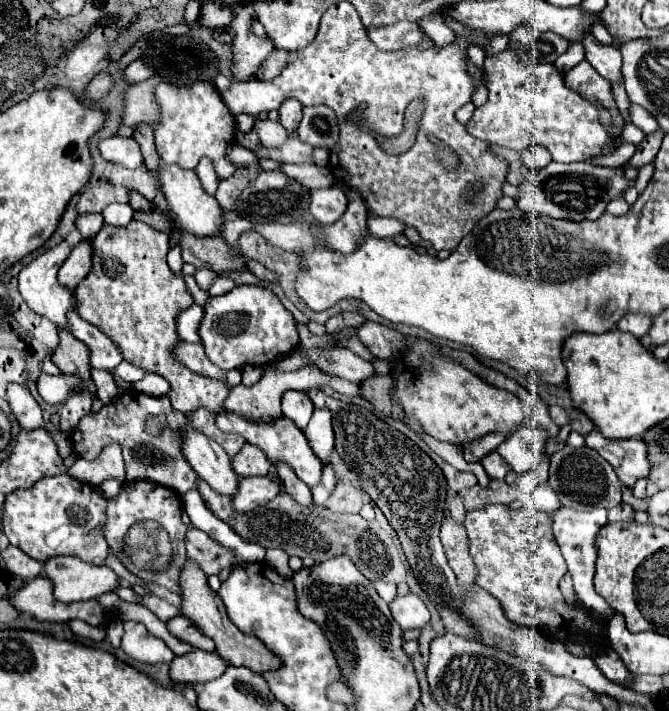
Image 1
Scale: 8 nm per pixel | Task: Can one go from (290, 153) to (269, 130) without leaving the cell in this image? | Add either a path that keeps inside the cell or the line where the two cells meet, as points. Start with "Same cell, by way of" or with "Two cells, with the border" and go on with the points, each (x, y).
Two cells, with the border (260, 144), (263, 144), (267, 149), (281, 148), (283, 145), (288, 144), (290, 134)

